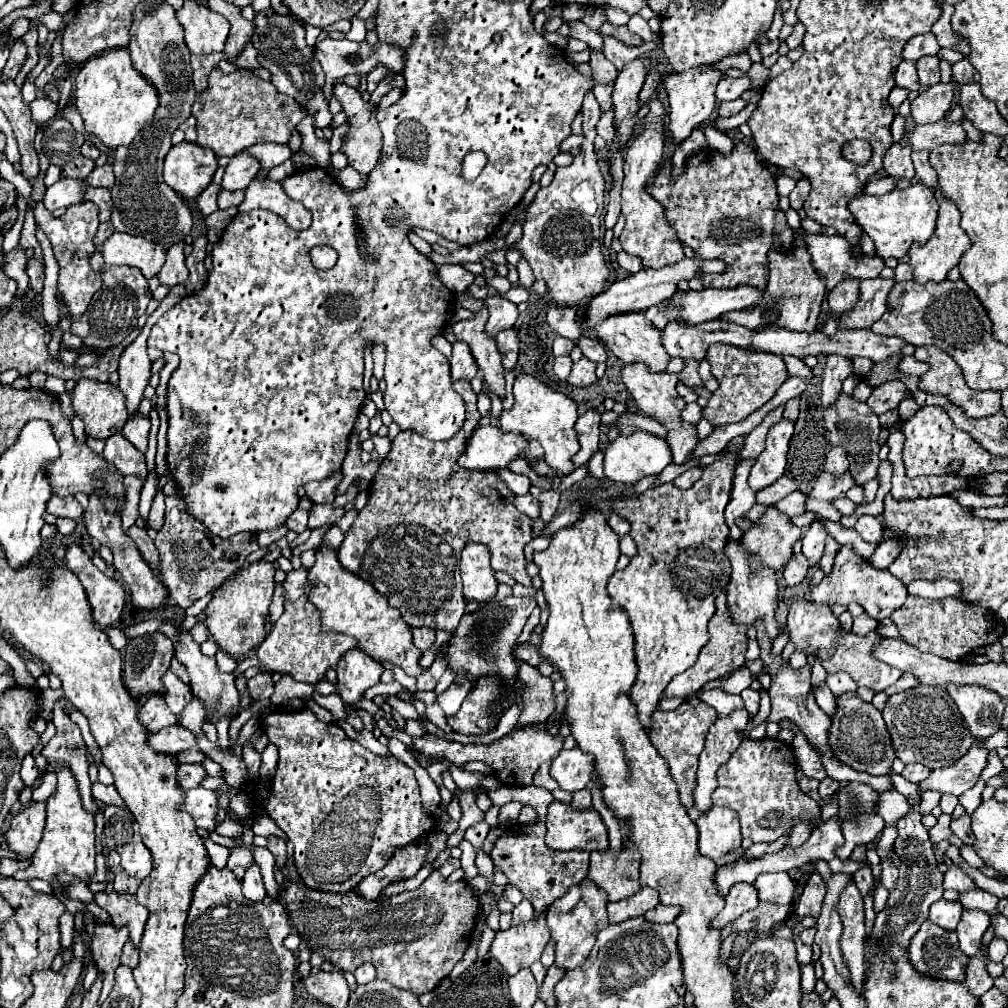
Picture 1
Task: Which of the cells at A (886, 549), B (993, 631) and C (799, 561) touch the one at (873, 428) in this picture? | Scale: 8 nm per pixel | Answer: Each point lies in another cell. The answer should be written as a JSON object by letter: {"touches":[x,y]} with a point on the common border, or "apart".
{"A":"apart","B":"apart","C":"apart"}

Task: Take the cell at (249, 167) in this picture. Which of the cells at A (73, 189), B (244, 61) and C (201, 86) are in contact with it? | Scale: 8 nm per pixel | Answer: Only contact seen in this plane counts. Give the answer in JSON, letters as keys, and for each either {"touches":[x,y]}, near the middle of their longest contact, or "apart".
{"A":"apart","B":"apart","C":"apart"}

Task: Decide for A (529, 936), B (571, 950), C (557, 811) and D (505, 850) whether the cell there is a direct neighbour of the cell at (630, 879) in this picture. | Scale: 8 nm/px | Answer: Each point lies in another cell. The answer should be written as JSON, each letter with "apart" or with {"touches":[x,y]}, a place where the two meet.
{"A":"apart","B":{"touches":[598,887]},"C":{"touches":[600,851]},"D":{"touches":[588,867]}}

